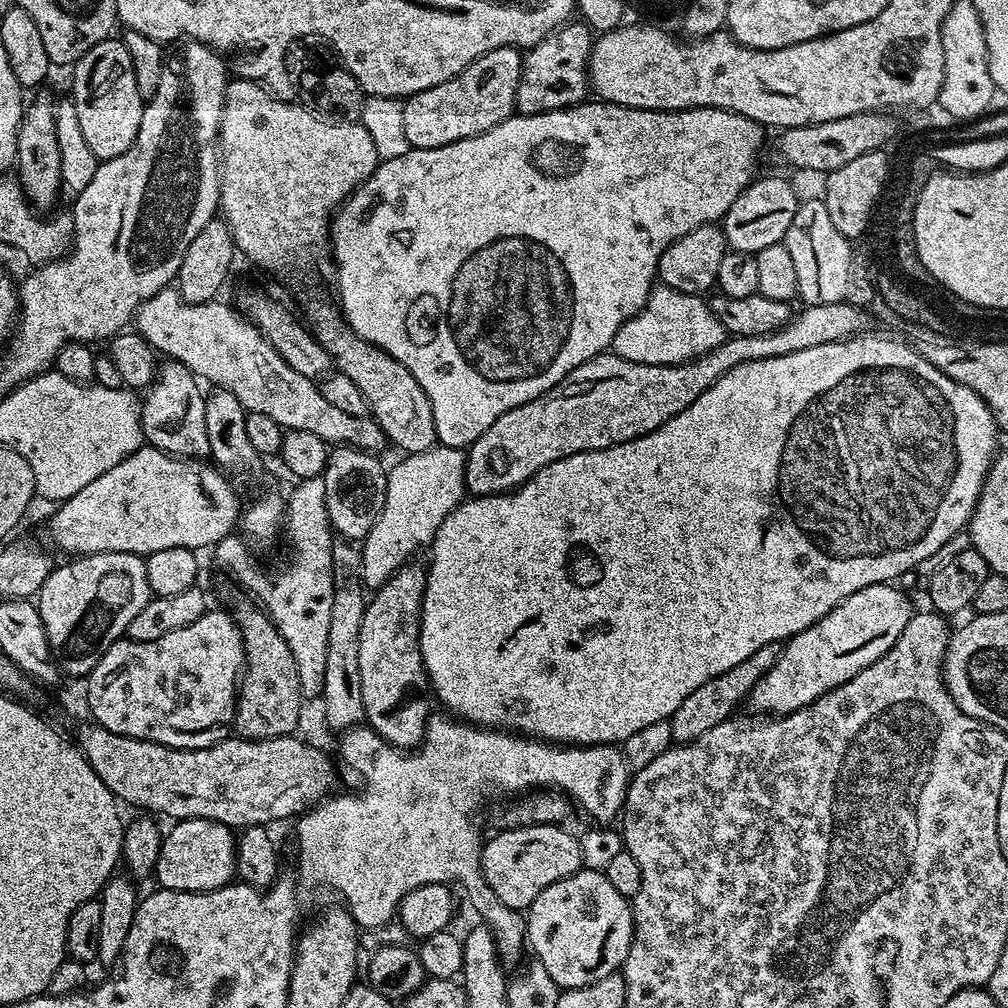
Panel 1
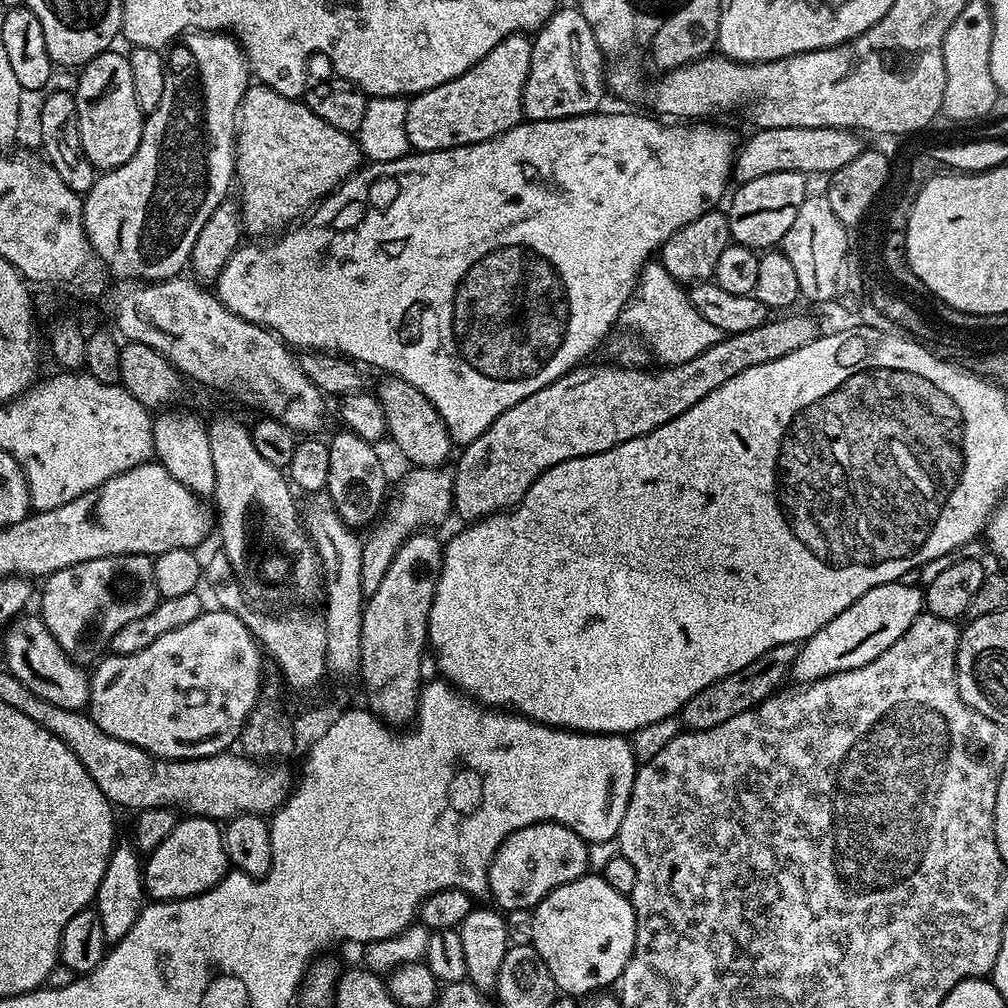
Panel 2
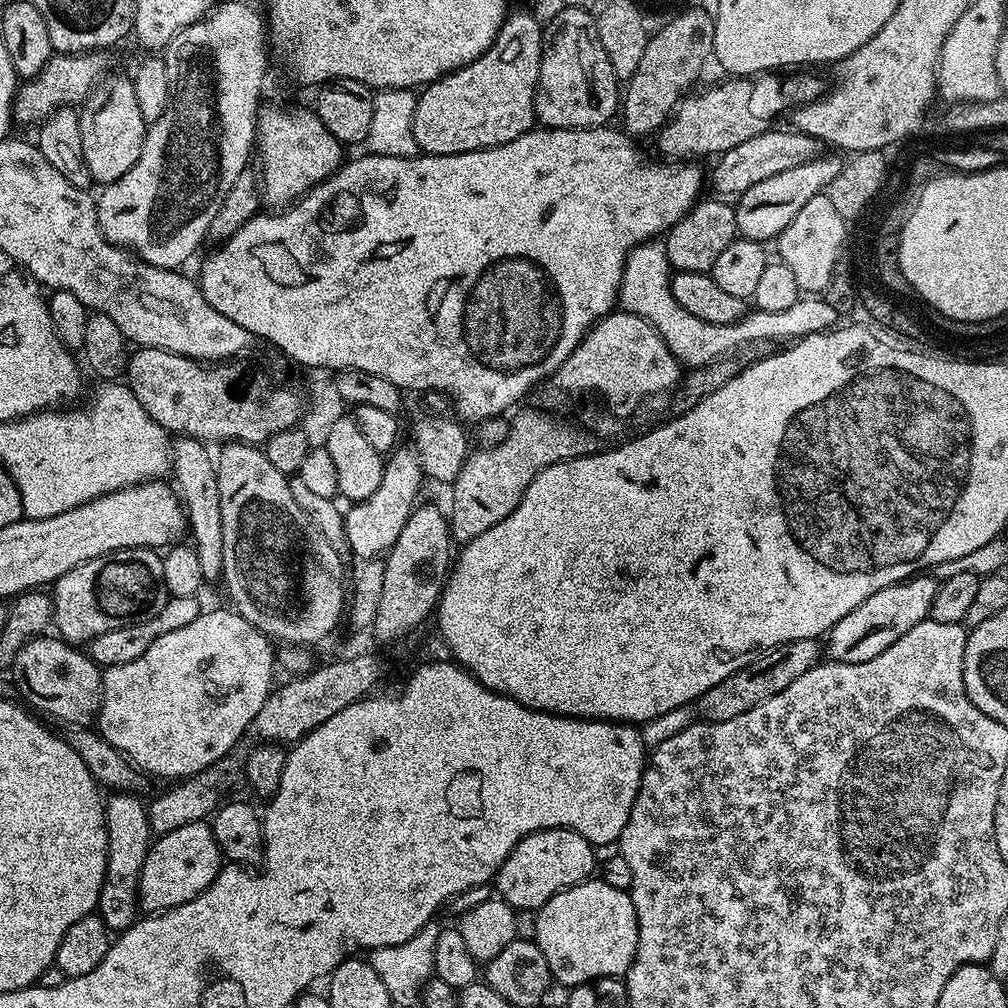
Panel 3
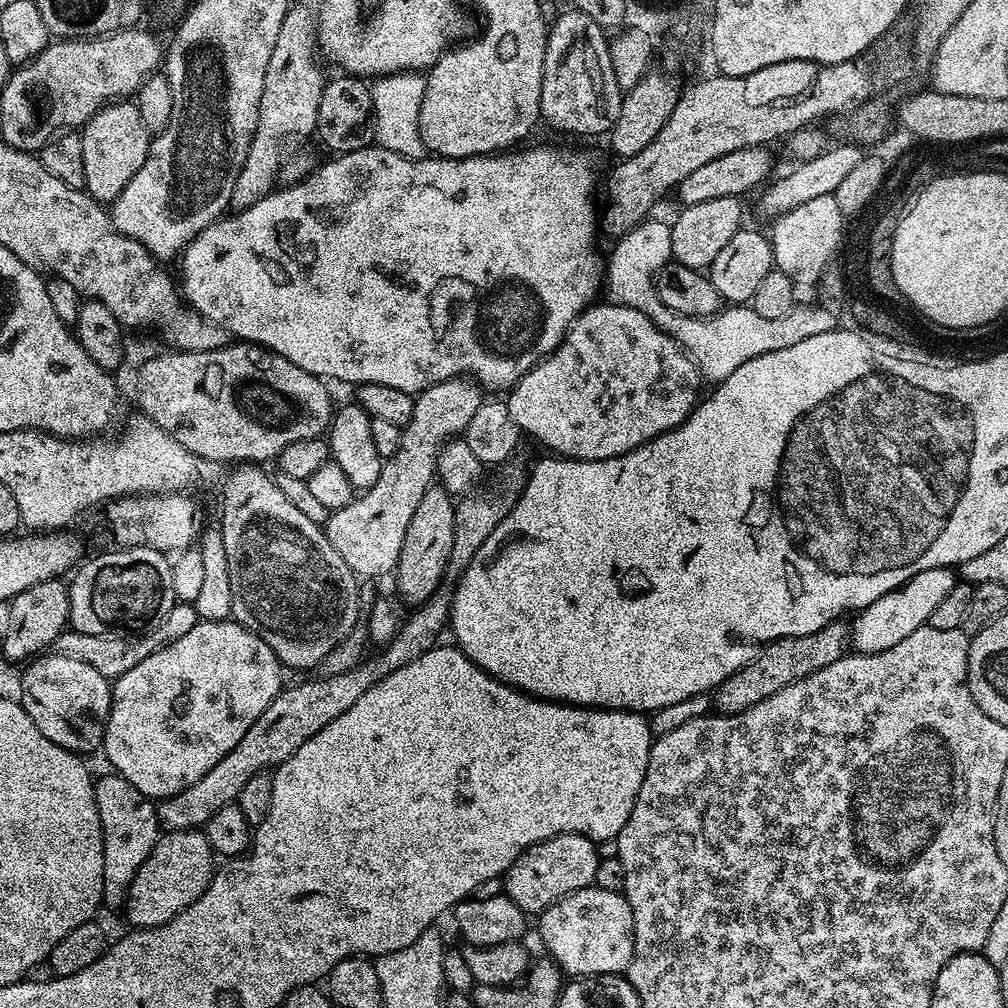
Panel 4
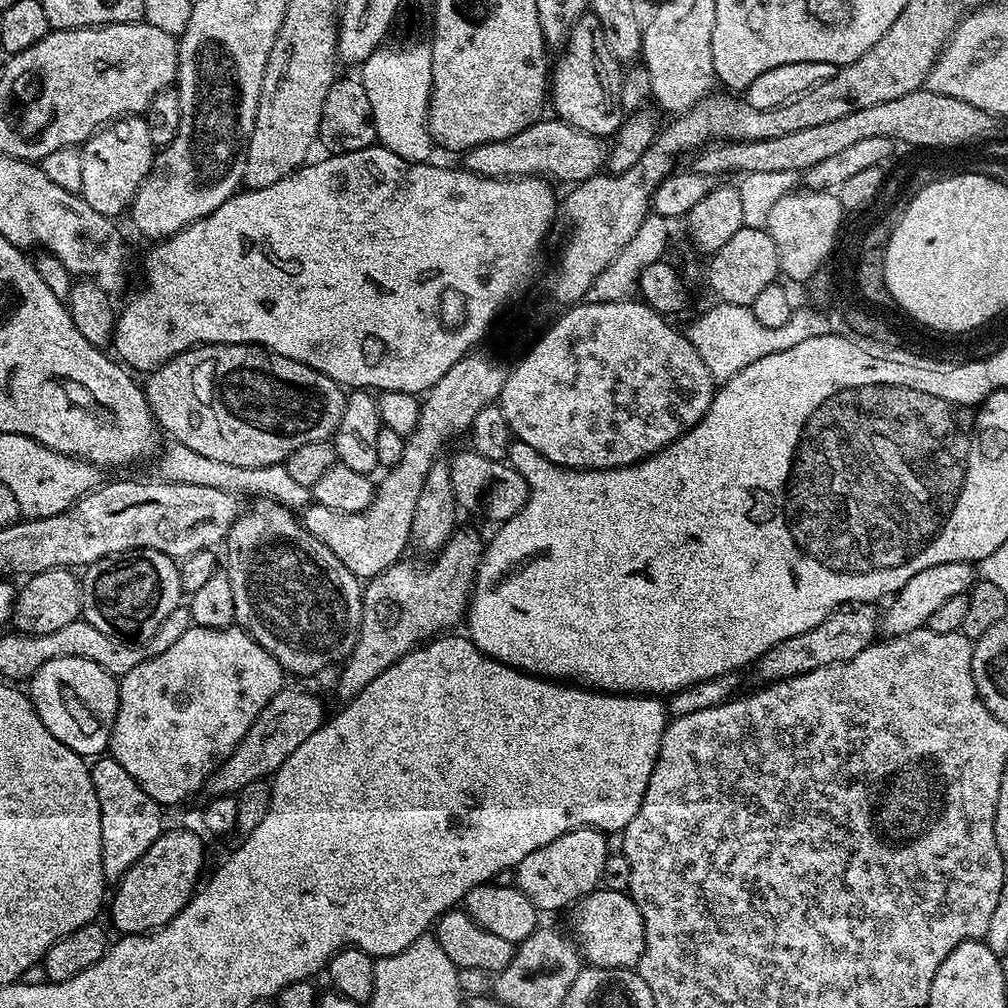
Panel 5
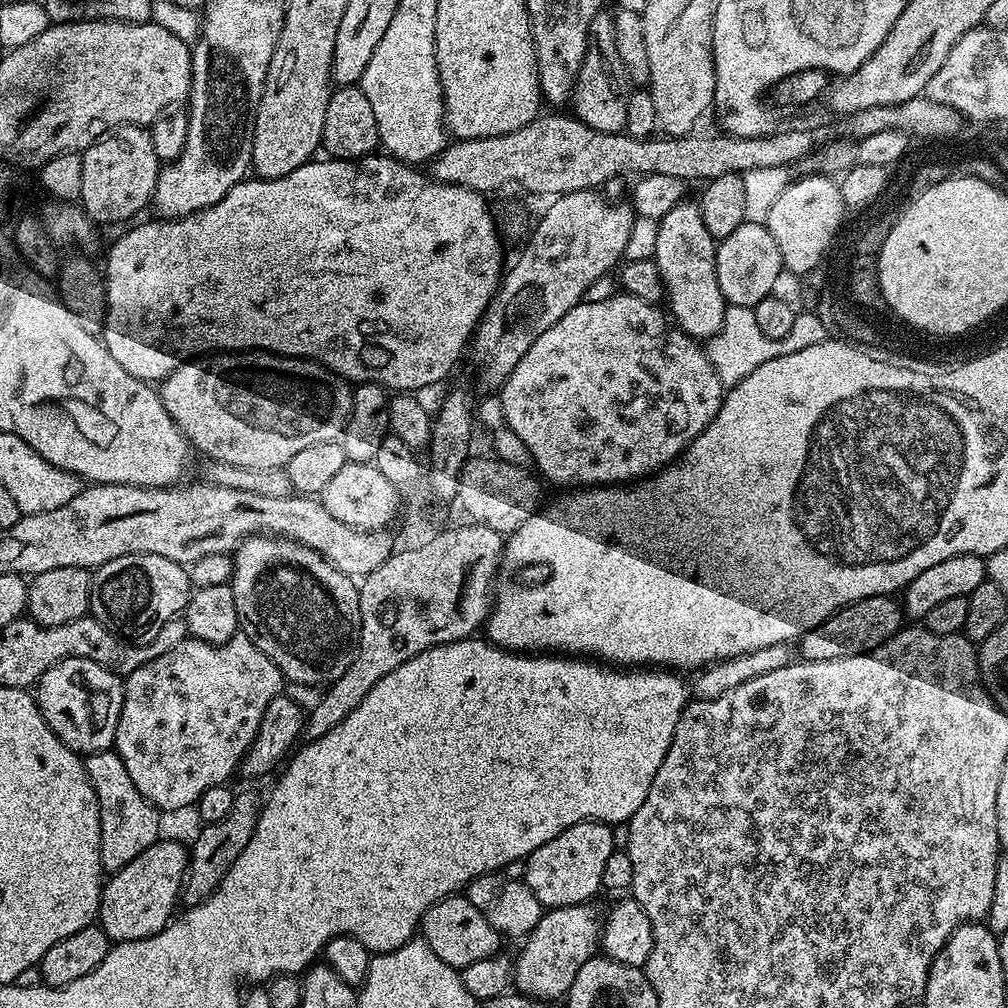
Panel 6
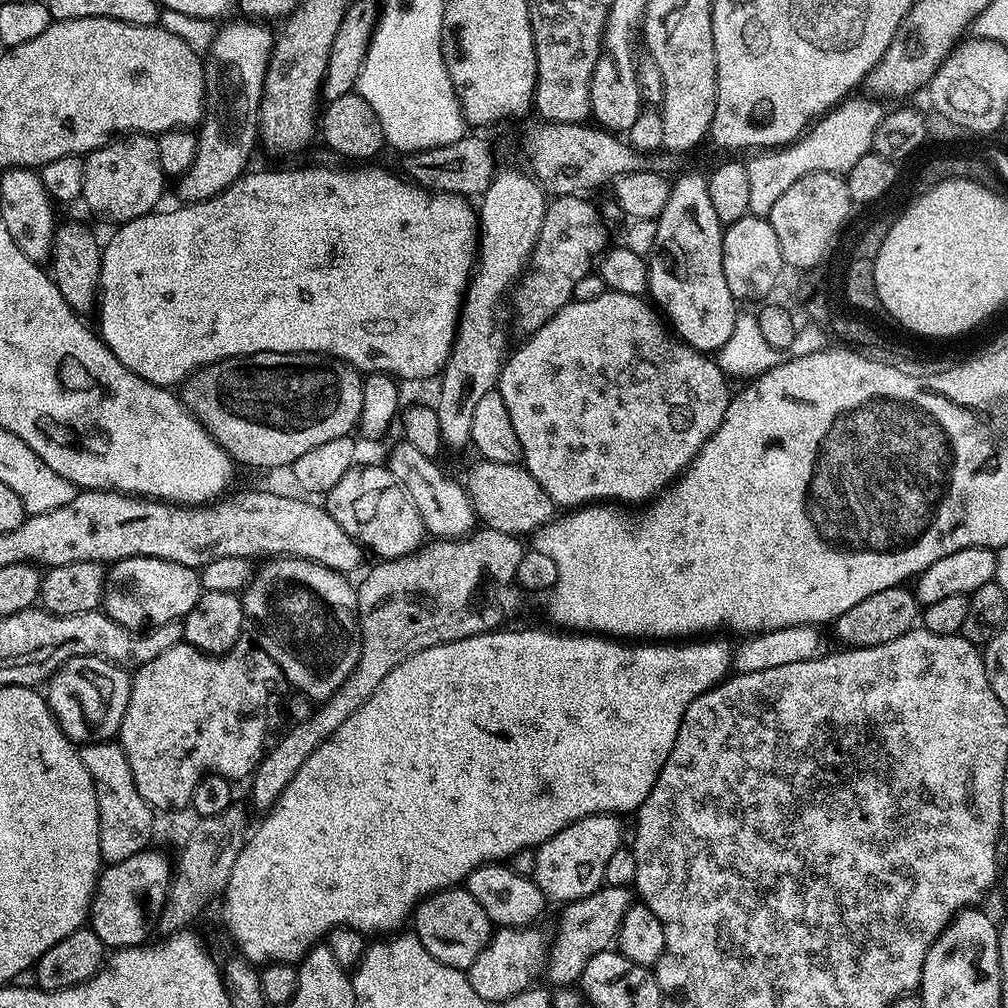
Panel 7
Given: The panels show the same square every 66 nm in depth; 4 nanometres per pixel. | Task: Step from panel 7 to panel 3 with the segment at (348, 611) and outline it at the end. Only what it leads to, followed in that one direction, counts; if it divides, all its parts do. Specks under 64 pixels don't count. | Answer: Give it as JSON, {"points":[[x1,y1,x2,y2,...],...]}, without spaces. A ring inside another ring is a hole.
{"points":[[228,442,221,448,224,449,221,450,220,456,218,452,215,461,218,498,222,502,222,546,224,547,222,584,228,587,228,596,232,599,231,607,242,618,246,618,246,622,250,622,250,626,254,626,262,635,267,636,269,641,277,642,276,640,281,640,280,644,284,646,311,646,310,644,322,643,339,626,340,620,342,624,346,616,346,580,344,584,344,564,340,561,341,553,333,548,332,543,326,538,322,538,322,534,308,519,308,515,304,513,302,506,298,506,298,502,294,502,294,494,288,485,289,477,282,475,270,463,270,458,264,456,259,447]]}

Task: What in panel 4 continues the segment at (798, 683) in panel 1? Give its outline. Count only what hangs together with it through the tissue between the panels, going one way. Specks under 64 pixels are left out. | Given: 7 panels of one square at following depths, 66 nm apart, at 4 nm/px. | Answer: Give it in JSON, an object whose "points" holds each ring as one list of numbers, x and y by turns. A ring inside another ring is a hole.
{"points":[[931,568,922,570,922,574,914,574,900,588,882,594,870,606,859,609,856,622,850,626,850,644,857,653,881,652,890,650,890,646,898,646,902,638,910,638,914,630,927,625,930,614,938,610,938,605,954,590,958,576,952,568]]}

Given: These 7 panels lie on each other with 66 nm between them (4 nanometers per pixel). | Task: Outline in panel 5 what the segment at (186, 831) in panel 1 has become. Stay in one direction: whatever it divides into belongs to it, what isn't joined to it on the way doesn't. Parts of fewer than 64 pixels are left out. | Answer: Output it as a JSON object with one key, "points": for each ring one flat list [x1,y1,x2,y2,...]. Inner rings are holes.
{"points":[[171,830,161,832,154,846,150,846,150,850,146,850,146,854,142,854,142,858,138,858,138,862,134,862,130,870,126,870,124,877,115,885,116,893,113,896,111,893,110,896,113,924,111,927,113,929,116,927,117,933,155,932,157,928,169,924,188,905,201,883,200,871,204,868,204,844,200,841,201,833,197,832,171,832]]}

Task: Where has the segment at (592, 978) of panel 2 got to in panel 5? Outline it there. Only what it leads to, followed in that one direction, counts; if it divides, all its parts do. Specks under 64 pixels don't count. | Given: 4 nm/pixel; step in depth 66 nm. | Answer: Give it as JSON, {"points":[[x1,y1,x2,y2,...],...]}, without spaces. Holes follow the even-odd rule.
{"points":[[591,892,571,905,571,912,571,939,591,967,635,969,639,965,644,949,644,923,638,906,628,892]]}

